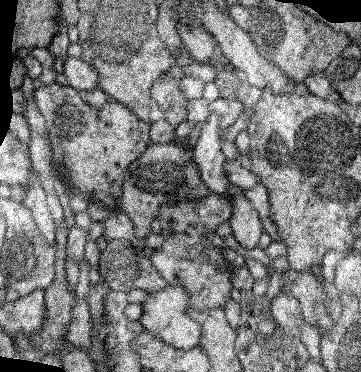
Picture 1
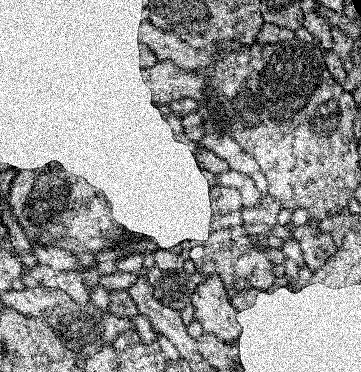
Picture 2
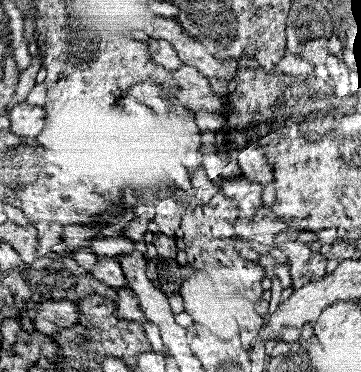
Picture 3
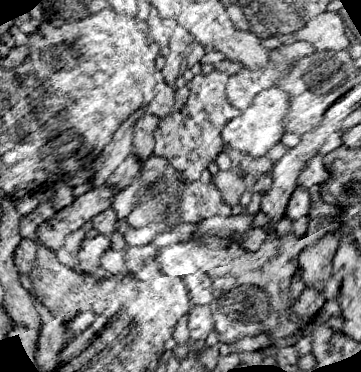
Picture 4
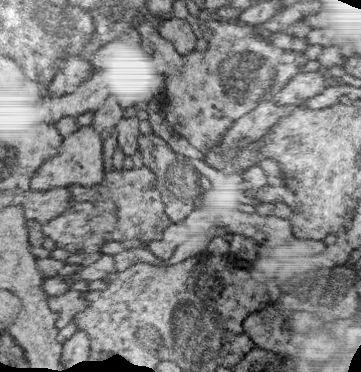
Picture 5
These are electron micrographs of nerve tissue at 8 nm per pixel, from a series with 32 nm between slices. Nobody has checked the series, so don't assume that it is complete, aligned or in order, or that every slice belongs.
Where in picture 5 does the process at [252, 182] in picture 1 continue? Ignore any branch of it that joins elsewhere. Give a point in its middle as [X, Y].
[200, 220]

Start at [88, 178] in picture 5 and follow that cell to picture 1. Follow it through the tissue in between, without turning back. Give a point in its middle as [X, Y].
[165, 318]

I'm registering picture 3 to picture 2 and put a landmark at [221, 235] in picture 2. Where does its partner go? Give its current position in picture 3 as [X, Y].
[209, 239]

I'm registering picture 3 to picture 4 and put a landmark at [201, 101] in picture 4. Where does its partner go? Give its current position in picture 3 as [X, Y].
[238, 268]

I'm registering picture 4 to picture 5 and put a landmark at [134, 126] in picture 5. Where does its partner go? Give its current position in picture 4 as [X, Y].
[229, 196]

